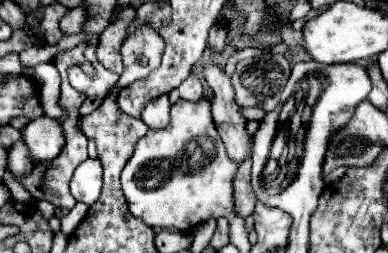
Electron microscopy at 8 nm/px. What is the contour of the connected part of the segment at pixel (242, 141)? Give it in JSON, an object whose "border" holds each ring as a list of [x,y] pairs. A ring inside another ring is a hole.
{"border":[[[215,64],[205,68],[209,100],[213,104],[213,120],[231,160],[241,162],[251,152],[251,136],[245,132],[245,118],[239,114],[231,78]]]}

